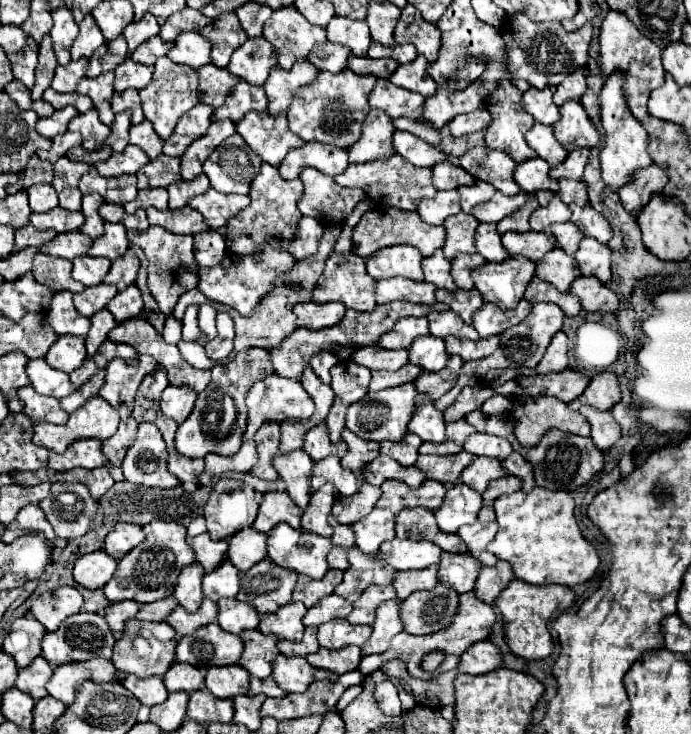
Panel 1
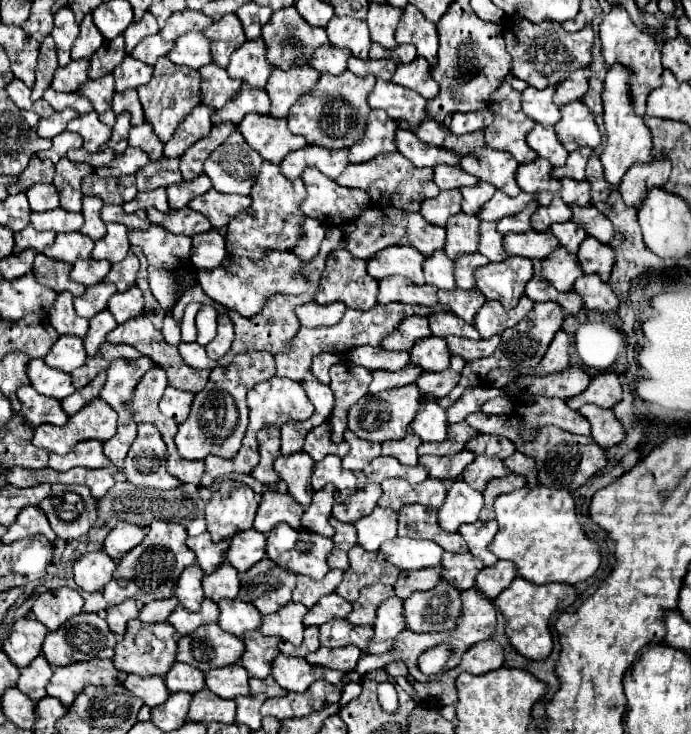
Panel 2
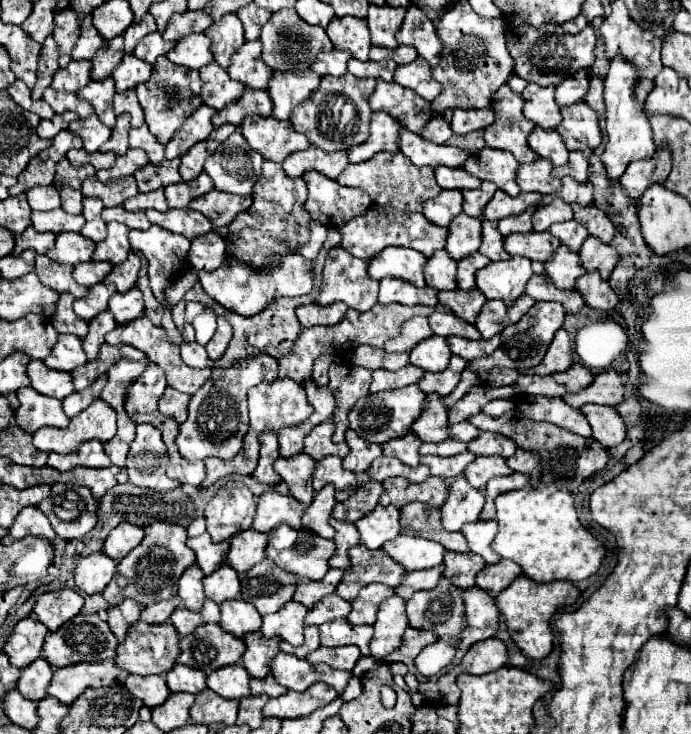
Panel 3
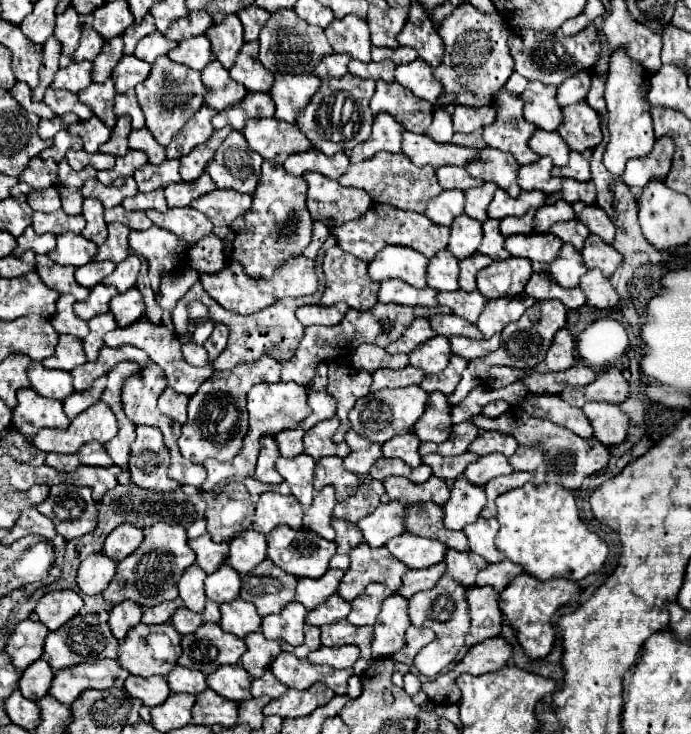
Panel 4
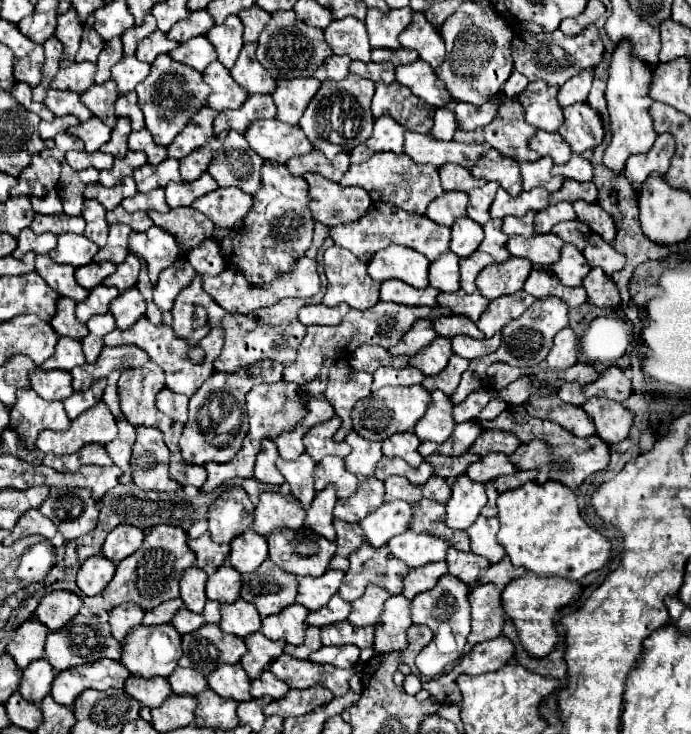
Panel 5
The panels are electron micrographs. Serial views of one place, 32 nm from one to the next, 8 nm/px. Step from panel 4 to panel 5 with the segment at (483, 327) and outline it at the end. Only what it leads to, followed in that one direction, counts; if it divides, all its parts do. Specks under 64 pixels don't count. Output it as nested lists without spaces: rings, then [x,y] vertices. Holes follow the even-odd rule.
[[[520,290],[512,296],[500,296],[500,300],[490,300],[484,314],[478,320],[478,328],[484,332],[486,338],[492,338],[510,320],[520,318],[524,314],[524,310],[532,306],[532,302],[534,302],[534,296],[526,294],[524,290]]]

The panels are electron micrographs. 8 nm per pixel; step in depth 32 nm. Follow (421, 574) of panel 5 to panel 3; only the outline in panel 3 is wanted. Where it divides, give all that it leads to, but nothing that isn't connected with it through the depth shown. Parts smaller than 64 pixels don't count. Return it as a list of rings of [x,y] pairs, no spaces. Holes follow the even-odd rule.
[[[444,564],[436,566],[436,568],[426,568],[426,570],[416,570],[416,572],[404,572],[404,576],[400,578],[400,584],[396,586],[396,594],[404,600],[408,600],[414,592],[418,590],[430,590],[438,584],[440,576],[444,572]]]

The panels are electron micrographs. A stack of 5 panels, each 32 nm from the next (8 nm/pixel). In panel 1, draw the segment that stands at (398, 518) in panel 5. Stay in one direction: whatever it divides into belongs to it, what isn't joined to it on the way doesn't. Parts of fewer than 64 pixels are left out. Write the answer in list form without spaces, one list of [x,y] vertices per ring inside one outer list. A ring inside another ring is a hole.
[[[374,508],[368,516],[352,524],[356,536],[356,548],[360,548],[364,554],[376,552],[382,542],[394,538],[394,514],[390,510]]]

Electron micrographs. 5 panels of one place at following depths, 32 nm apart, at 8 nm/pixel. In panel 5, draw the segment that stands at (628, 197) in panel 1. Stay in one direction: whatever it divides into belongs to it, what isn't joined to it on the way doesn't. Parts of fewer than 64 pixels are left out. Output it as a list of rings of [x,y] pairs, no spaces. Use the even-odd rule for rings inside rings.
[[[660,134],[648,154],[640,154],[640,156],[628,158],[626,170],[624,170],[624,178],[632,184],[632,188],[638,194],[640,192],[640,184],[644,184],[644,180],[650,174],[664,176],[664,172],[668,172],[668,164],[670,164],[672,156],[674,156],[672,134]]]

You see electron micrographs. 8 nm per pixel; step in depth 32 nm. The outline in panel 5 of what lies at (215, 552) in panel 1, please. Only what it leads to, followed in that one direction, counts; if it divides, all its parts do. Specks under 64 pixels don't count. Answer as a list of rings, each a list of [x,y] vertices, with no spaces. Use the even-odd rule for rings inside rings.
[[[202,534],[196,540],[188,540],[188,546],[192,548],[192,552],[196,554],[196,566],[202,568],[206,574],[216,572],[216,568],[220,568],[230,552],[228,544],[216,544],[212,542],[212,538],[206,534]]]

